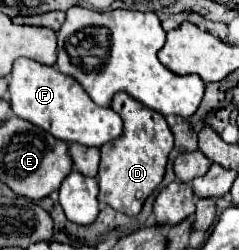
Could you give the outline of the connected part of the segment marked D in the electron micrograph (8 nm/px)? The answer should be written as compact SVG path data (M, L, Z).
M116 93L112 101L112 109L122 117L124 131L122 137L102 145L102 161L100 161L100 195L98 199L108 203L112 209L126 213L126 215L138 215L146 197L154 193L154 189L160 185L164 173L168 155L174 147L174 133L170 131L166 119L160 113L154 113L152 109L146 109L142 103L134 101L126 93Z

